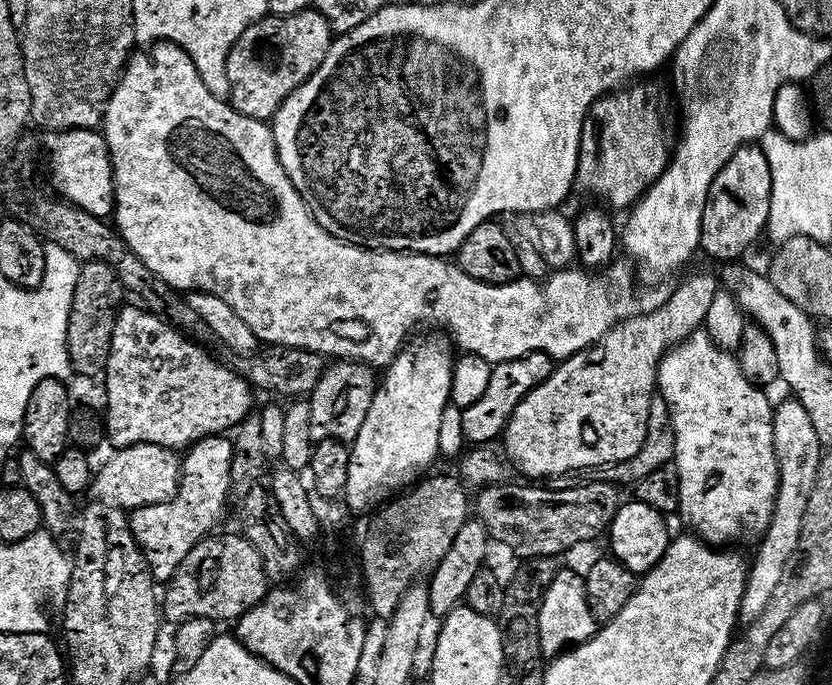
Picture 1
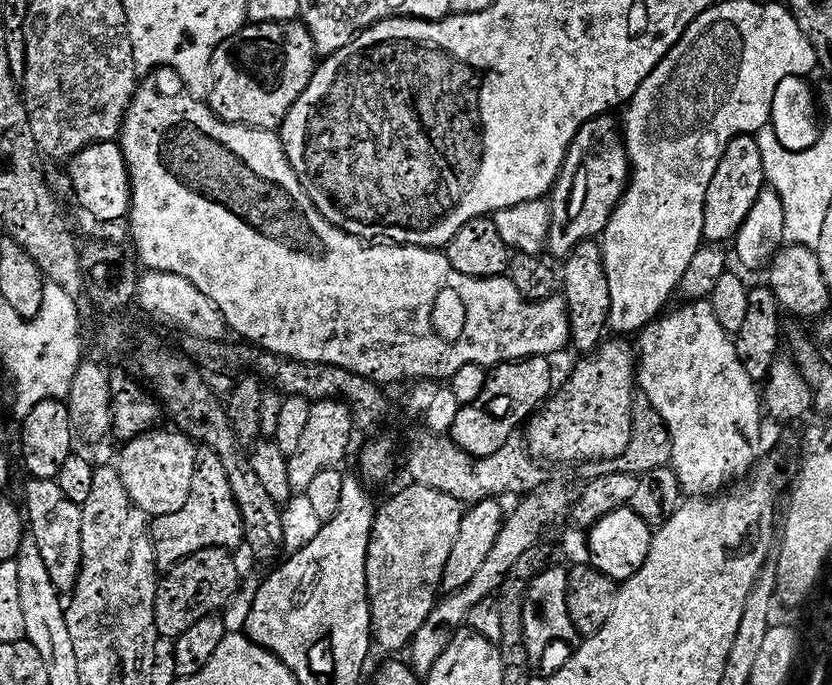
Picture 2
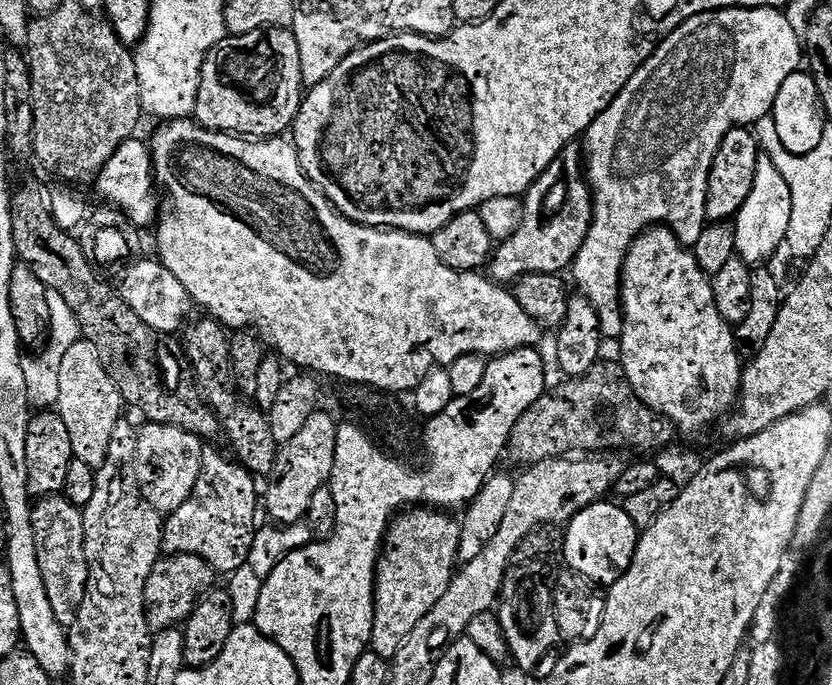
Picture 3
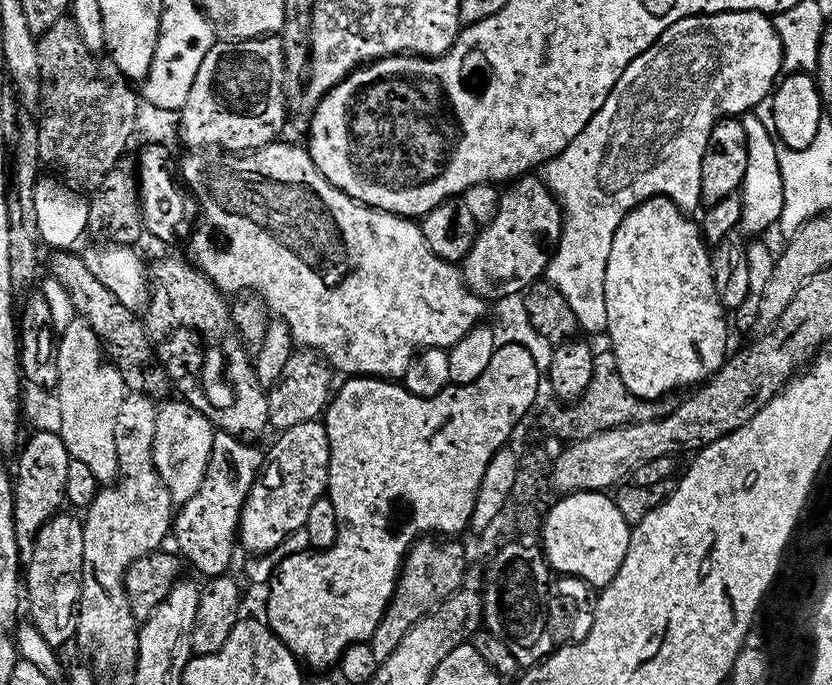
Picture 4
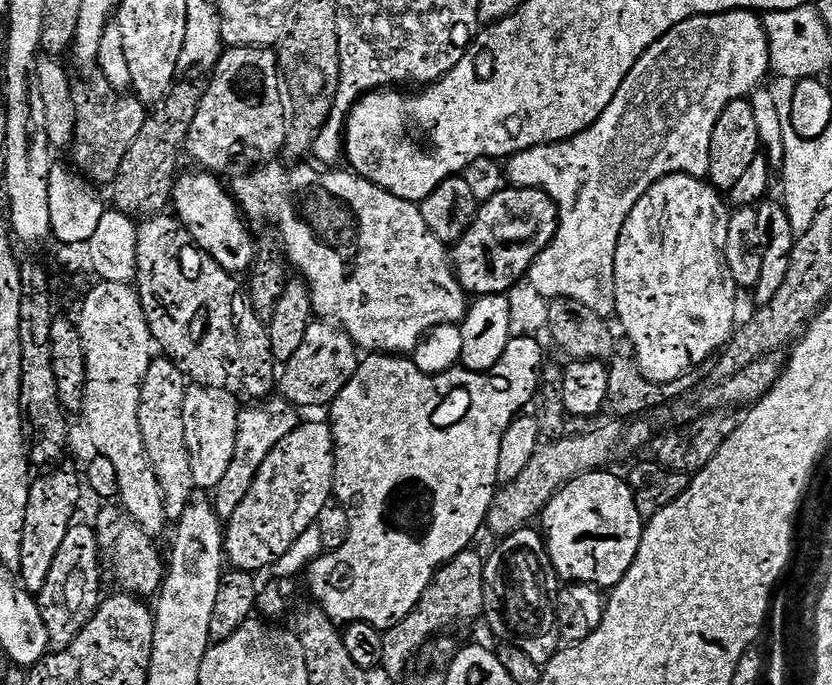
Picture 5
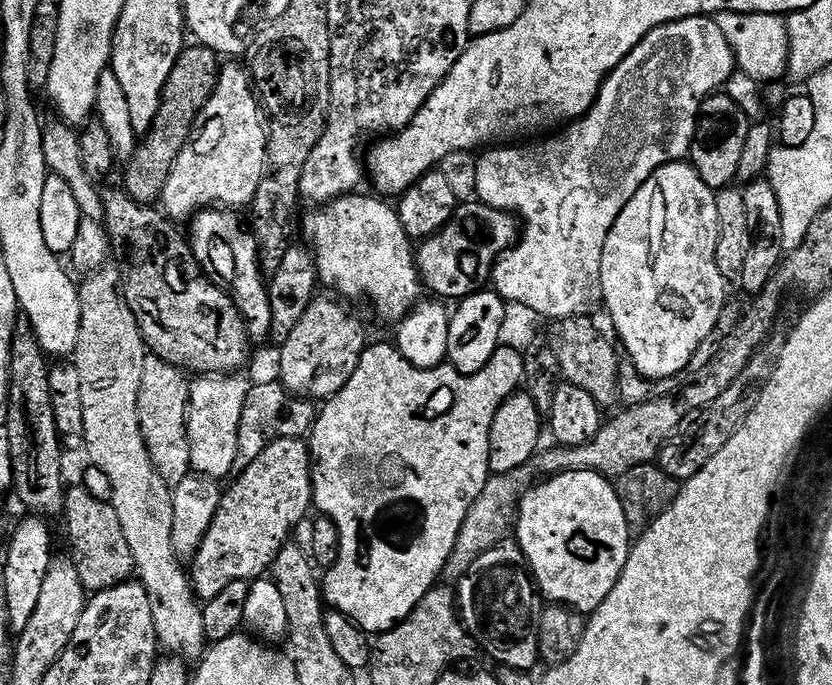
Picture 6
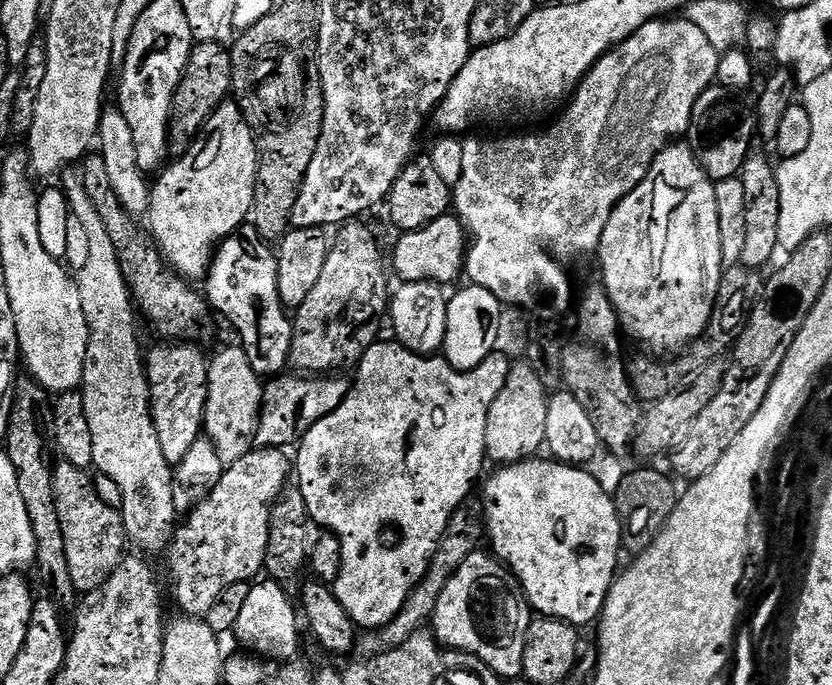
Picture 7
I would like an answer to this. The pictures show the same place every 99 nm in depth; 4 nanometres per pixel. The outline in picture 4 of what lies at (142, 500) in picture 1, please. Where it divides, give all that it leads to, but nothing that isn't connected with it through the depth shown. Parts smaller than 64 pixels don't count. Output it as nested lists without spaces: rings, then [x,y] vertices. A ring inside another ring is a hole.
[[[187,402],[179,403],[168,404],[165,408],[163,405],[158,411],[152,464],[164,488],[172,495],[173,505],[183,506],[190,502],[190,498],[194,498],[194,494],[198,494],[198,490],[202,490],[217,430],[194,406]]]

